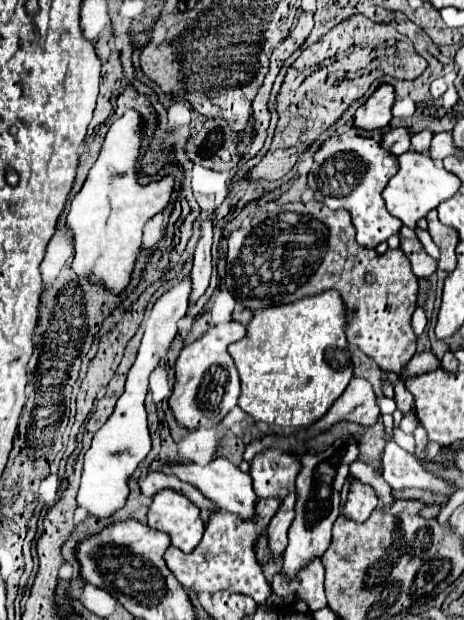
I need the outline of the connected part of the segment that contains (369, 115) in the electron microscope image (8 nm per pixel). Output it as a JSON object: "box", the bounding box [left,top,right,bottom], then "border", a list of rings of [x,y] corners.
{"box":[352,84,394,130],"border":[[[382,84],[370,96],[370,100],[366,100],[366,104],[356,110],[356,116],[352,122],[354,128],[376,130],[376,128],[388,126],[388,122],[392,120],[392,112],[390,112],[392,104],[394,104],[394,88],[390,84]]]}

